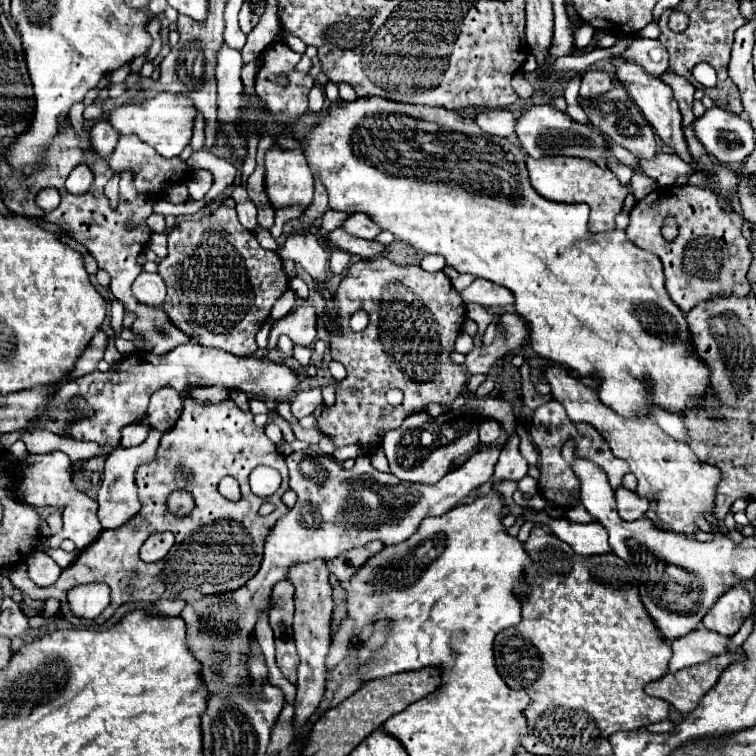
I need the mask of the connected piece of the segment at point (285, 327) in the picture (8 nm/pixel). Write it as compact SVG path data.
M298 304L286 318L272 322L267 349L276 346L280 335L286 334L294 344L310 346L316 340L316 322L318 314L312 304Z

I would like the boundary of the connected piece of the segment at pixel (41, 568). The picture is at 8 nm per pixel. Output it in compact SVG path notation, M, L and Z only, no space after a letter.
M34 552L26 564L28 564L28 576L36 586L54 584L62 572L62 568L58 568L56 562L44 552Z

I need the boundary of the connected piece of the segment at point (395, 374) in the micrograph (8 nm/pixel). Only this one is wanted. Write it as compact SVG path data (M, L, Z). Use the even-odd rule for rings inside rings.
M382 256L374 260L360 260L346 270L334 300L340 310L342 334L330 336L330 354L332 360L344 364L348 376L336 384L336 402L322 412L322 418L318 418L318 430L332 438L336 448L358 444L364 454L370 456L382 444L384 434L388 430L396 430L404 418L416 412L426 412L426 408L434 402L444 406L444 414L450 412L454 398L460 396L468 384L464 366L450 360L454 340L462 332L462 324L466 320L466 304L444 272L430 274L420 266L396 266ZM358 310L364 310L370 320L362 332L354 332L350 328L350 318ZM390 388L398 388L404 394L402 404L392 406L386 402L386 392Z

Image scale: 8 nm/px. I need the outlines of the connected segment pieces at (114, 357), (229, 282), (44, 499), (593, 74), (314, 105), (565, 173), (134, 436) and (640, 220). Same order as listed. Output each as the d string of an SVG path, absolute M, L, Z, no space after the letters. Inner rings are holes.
M110 336L110 342L108 342L108 346L106 346L106 352L104 352L104 360L108 362L108 364L118 364L120 360L122 360L122 354L116 350L116 346L114 346L114 336Z
M228 198L214 214L196 222L182 222L168 234L168 256L158 262L158 274L168 286L164 310L172 324L178 324L180 306L190 316L186 318L190 324L202 324L194 320L202 314L206 316L206 312L214 310L214 314L220 314L222 304L228 306L230 302L234 306L230 308L232 314L236 314L236 306L240 306L240 328L180 328L198 344L220 348L234 356L252 356L256 352L256 332L270 318L274 302L288 286L282 258L276 252L264 250L254 232L240 224L232 198Z
M54 450L48 454L29 454L26 460L20 462L20 478L16 482L16 496L32 506L50 506L62 510L62 530L60 538L68 538L76 544L76 550L88 548L102 532L102 526L98 522L98 504L88 498L86 494L78 492L72 484L72 462L64 452Z
M588 70L582 74L582 88L580 96L590 98L594 94L602 94L612 88L612 80L604 70Z
M314 86L312 90L310 90L310 94L308 94L308 110L310 112L320 112L322 108L324 108L324 100L326 100L326 96L324 96L324 90L320 88L320 86Z
M546 156L540 160L528 158L526 166L530 172L530 182L534 190L546 200L564 202L564 204L584 202L590 206L588 230L592 234L614 230L614 218L622 210L624 198L628 196L630 188L620 184L618 178L608 168L600 168L596 162L590 162L590 160L568 158L568 156Z
M146 418L140 422L134 422L122 430L122 442L120 444L126 448L128 446L140 446L146 440L150 430L152 430L152 424Z
M684 184L658 188L642 198L630 212L626 236L638 248L648 250L662 260L666 292L682 312L688 312L702 300L750 294L748 268L752 264L752 252L748 238L742 236L742 224L742 216L734 210L726 212L710 190ZM666 216L674 216L680 224L680 232L674 242L664 242L660 234Z

